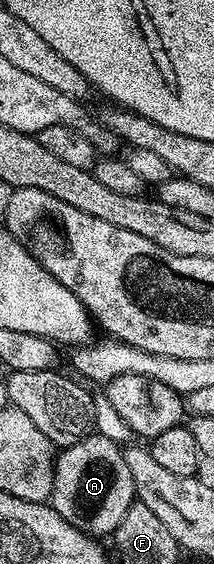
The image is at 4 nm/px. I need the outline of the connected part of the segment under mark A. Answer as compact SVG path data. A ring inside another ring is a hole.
M91 435L83 441L74 445L65 446L57 454L54 462L54 486L50 492L49 504L61 515L65 521L72 523L88 537L95 539L109 538L114 529L124 519L128 507L136 500L132 473L128 471L128 464L125 463L123 446L118 446L110 437L98 437Z

